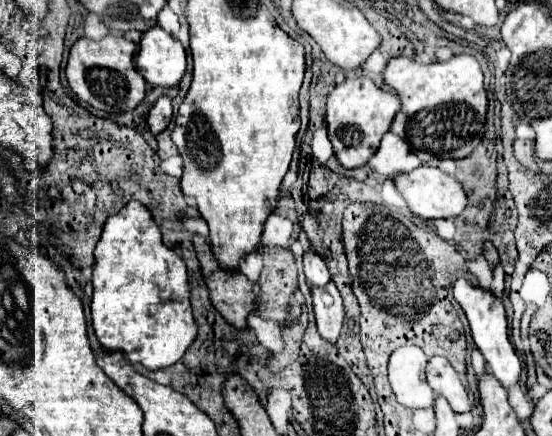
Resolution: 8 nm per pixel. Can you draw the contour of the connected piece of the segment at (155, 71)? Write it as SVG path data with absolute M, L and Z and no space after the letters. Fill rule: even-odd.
M157 24L141 36L135 66L151 86L175 86L185 74L185 48Z

